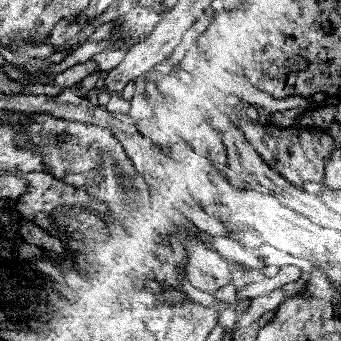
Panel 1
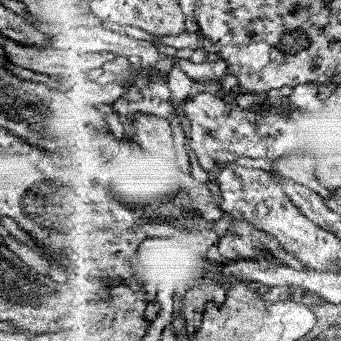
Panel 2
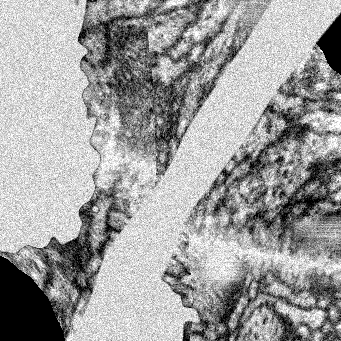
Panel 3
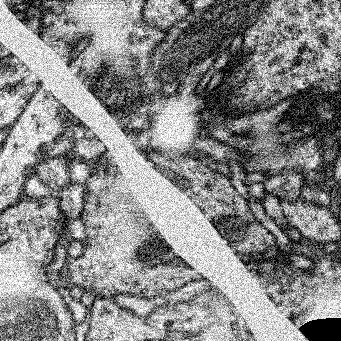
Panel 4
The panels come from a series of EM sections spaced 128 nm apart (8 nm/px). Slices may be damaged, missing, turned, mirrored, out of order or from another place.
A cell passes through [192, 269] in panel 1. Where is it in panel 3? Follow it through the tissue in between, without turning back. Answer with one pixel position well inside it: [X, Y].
[94, 46]

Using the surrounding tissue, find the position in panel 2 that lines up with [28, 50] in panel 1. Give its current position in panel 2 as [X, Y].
[38, 24]

